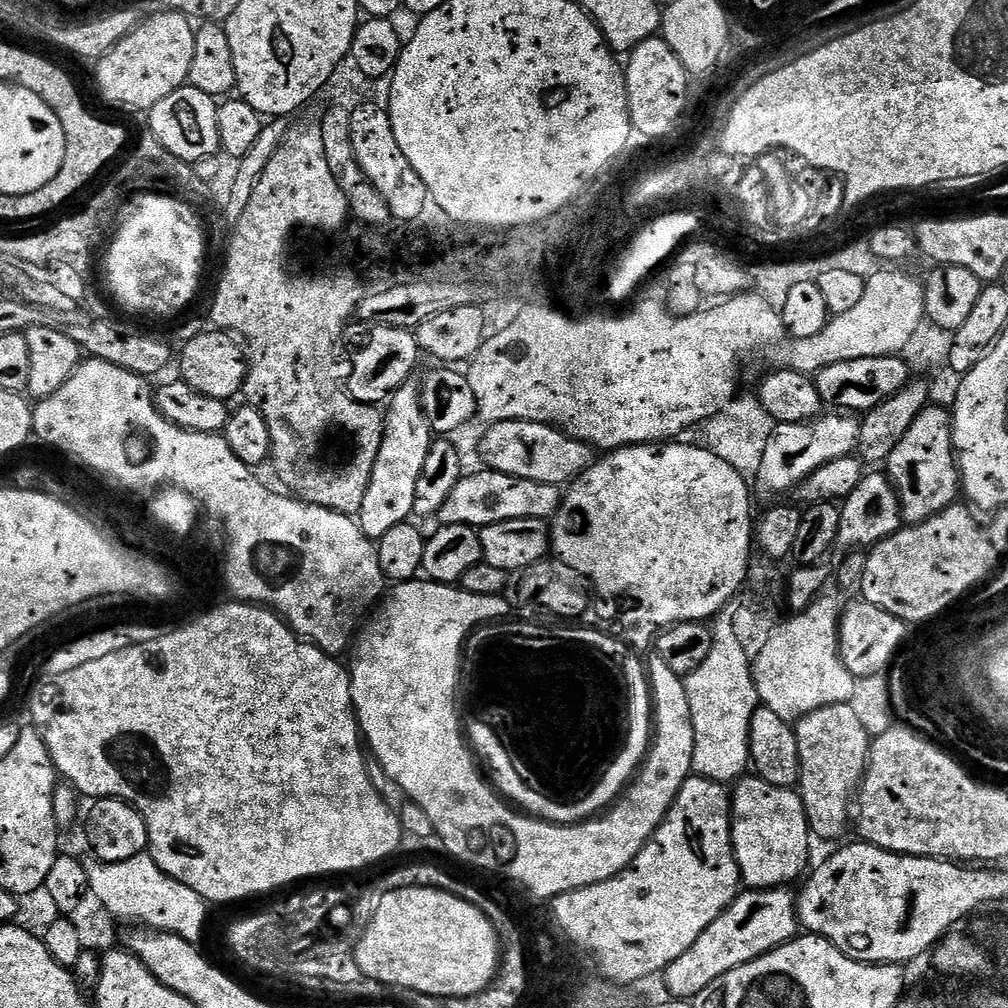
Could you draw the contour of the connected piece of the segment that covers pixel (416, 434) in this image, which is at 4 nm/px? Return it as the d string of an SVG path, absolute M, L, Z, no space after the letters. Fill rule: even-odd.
M409 382L392 393L384 412L384 437L374 462L370 486L358 517L360 529L374 542L379 542L386 530L405 523L414 513L414 490L426 463L426 454L434 433L420 405L420 384Z

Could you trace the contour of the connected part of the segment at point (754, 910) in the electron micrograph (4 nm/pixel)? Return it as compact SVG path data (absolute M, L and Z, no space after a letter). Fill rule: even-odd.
M781 886L771 889L746 890L739 894L731 906L698 936L694 946L690 946L690 950L686 950L686 954L682 954L682 958L674 958L674 962L670 962L670 966L664 969L662 975L670 996L678 1000L691 1001L710 982L716 981L722 974L726 974L740 965L745 965L746 962L753 961L754 958L761 957L762 954L768 953L772 949L781 949L786 941L795 939L798 932L796 896L794 892L790 891L792 890Z

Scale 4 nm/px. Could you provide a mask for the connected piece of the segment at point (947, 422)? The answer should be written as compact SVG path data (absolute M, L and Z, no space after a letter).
M926 407L910 422L910 430L906 430L902 442L888 455L886 475L896 487L900 515L908 524L920 524L957 503L962 492L960 469L956 466L952 418L947 407Z

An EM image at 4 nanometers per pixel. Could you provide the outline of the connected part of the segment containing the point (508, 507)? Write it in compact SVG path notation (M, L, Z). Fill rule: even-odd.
M491 470L483 471L476 472L473 476L465 474L460 477L458 486L454 486L454 490L450 490L450 498L446 498L446 502L442 502L442 510L438 514L441 525L468 524L472 528L479 530L498 522L521 520L522 518L547 521L555 516L560 508L562 492L557 485L547 484L546 482L530 482L530 478L514 478L510 474L502 474Z

